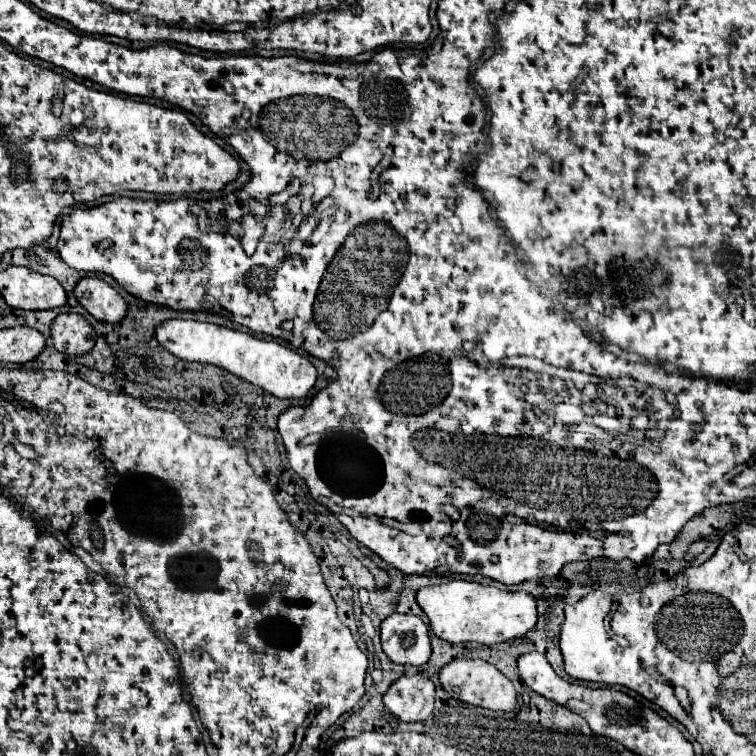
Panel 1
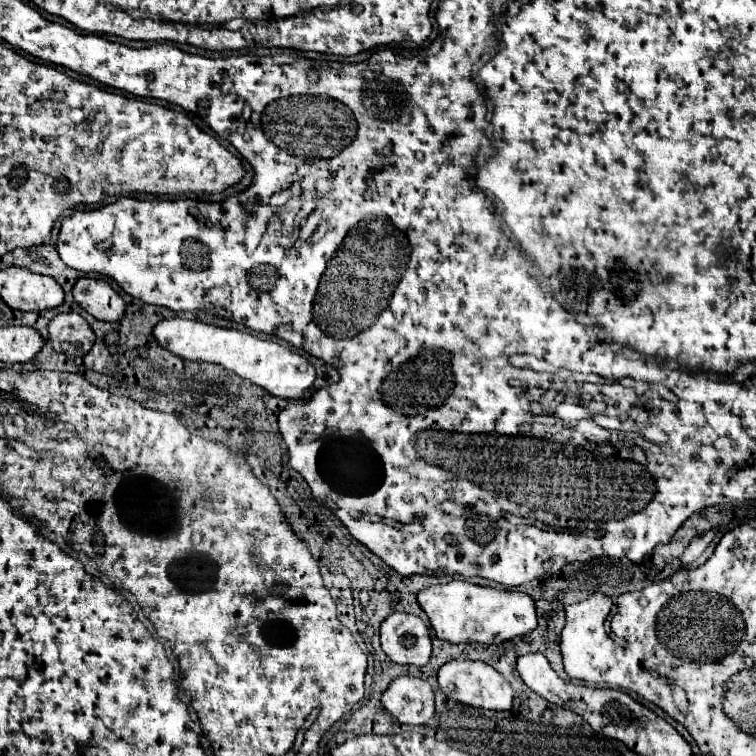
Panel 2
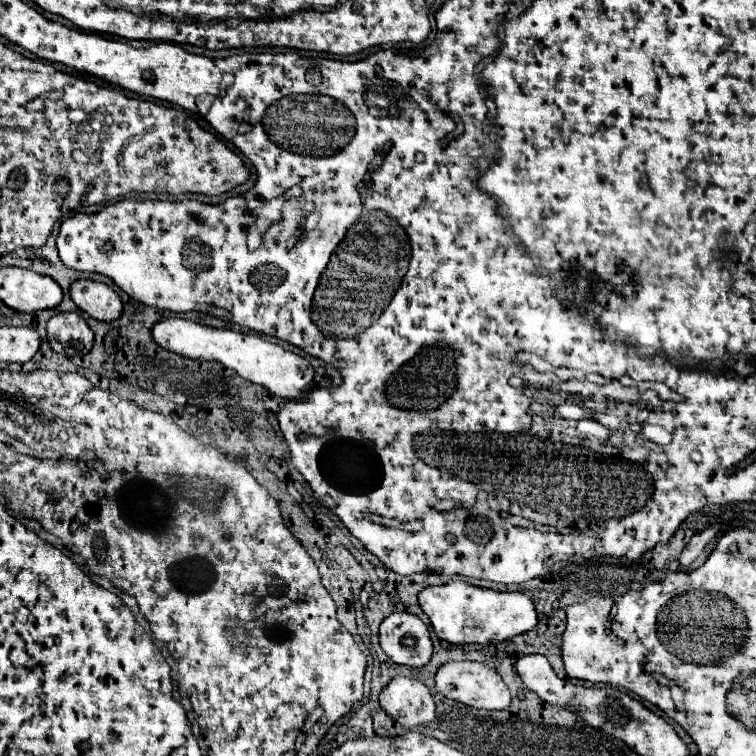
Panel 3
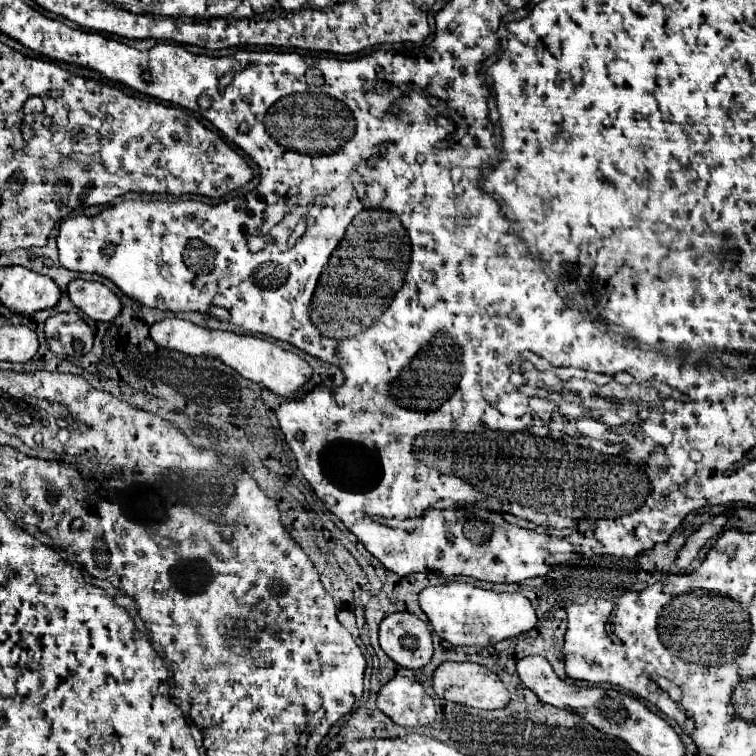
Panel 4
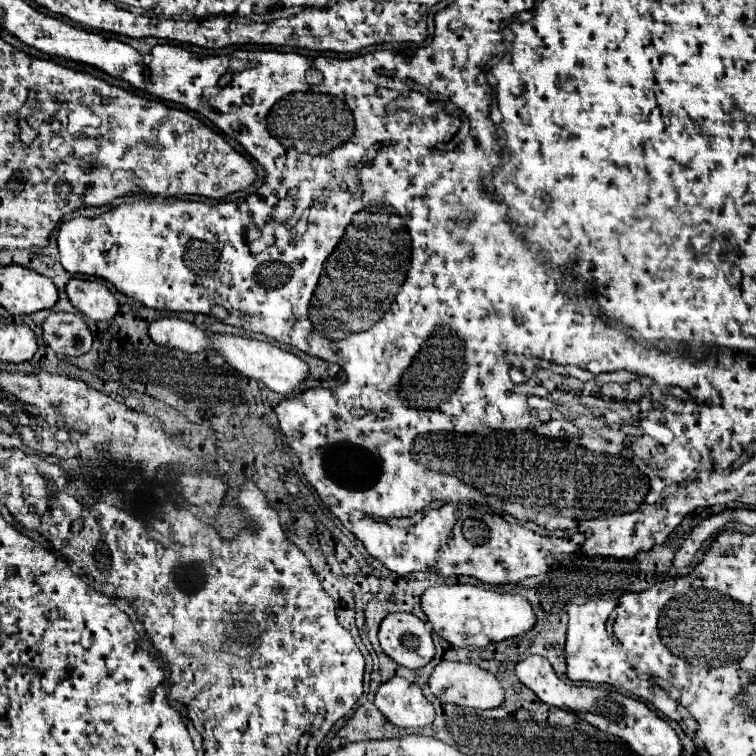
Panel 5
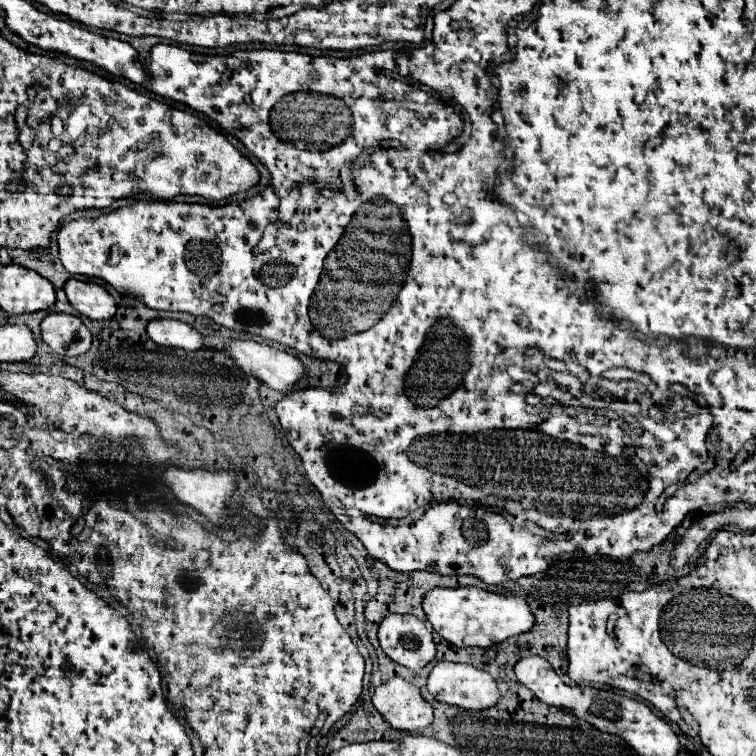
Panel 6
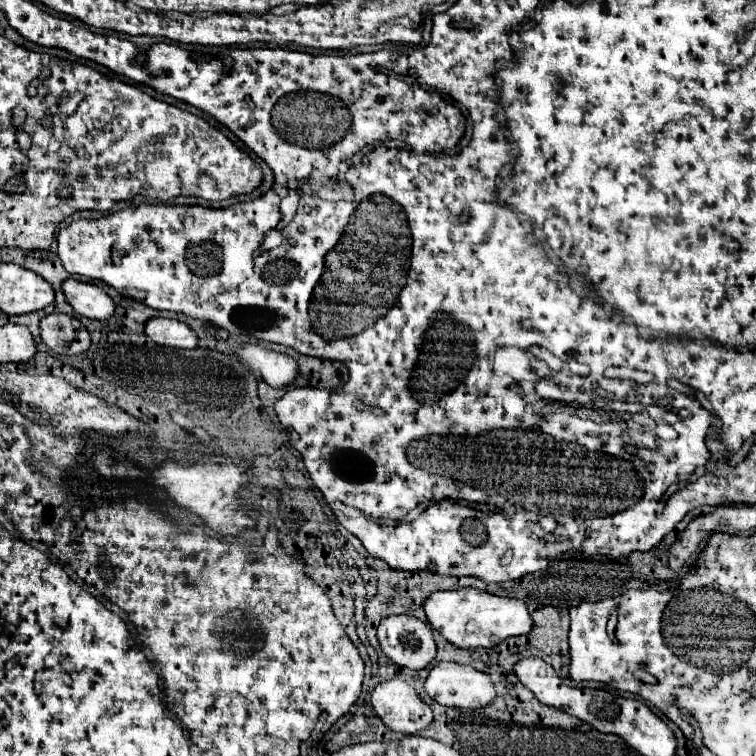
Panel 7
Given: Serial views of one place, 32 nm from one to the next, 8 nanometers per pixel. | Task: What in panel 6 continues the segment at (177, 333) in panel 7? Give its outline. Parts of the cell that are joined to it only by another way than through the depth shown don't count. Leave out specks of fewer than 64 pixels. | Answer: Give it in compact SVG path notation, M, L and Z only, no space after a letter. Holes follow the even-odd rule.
M172 318L150 320L146 332L156 344L168 348L182 348L182 350L198 350L202 348L202 340L204 340L192 326Z

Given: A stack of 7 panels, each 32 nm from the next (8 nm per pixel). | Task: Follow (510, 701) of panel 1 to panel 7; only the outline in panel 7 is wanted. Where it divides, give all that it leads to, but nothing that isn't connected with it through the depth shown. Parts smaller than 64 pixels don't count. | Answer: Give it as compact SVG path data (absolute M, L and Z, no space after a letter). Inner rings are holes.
M454 662L436 664L426 678L424 690L438 704L456 708L482 708L496 698L488 674Z

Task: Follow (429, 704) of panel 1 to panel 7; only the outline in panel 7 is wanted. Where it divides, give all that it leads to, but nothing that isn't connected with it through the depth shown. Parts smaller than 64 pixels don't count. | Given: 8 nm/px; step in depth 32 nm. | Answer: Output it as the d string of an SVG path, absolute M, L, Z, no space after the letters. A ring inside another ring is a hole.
M398 678L374 688L372 706L380 720L398 734L418 734L432 722L432 710L428 704L418 698L418 692L410 684Z

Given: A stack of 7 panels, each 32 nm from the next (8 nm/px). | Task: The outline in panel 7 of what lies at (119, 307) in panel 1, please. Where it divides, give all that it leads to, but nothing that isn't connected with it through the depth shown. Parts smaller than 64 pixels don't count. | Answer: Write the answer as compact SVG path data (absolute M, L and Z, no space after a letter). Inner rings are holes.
M68 278L62 282L62 292L68 304L74 308L74 312L80 316L92 320L108 320L114 314L112 298L96 284L86 284Z

